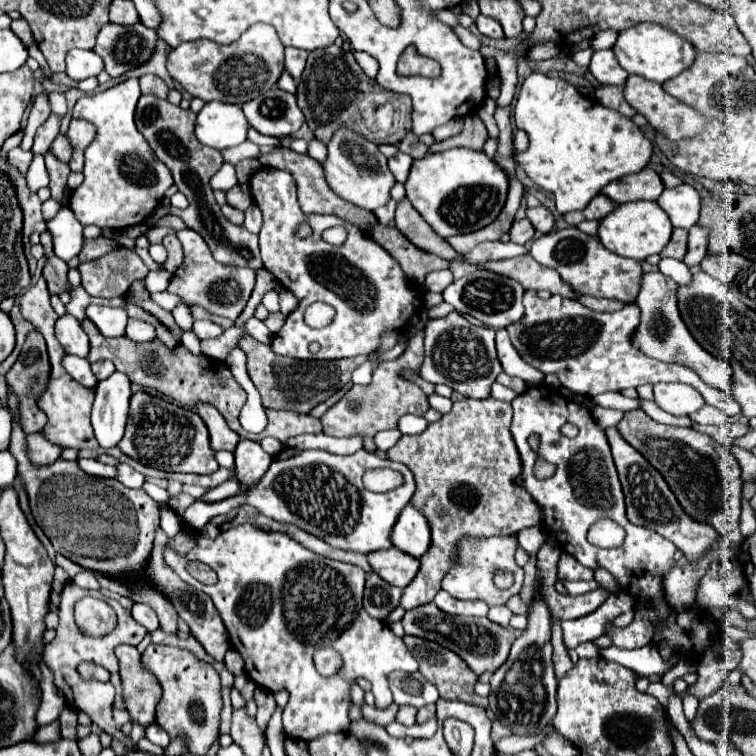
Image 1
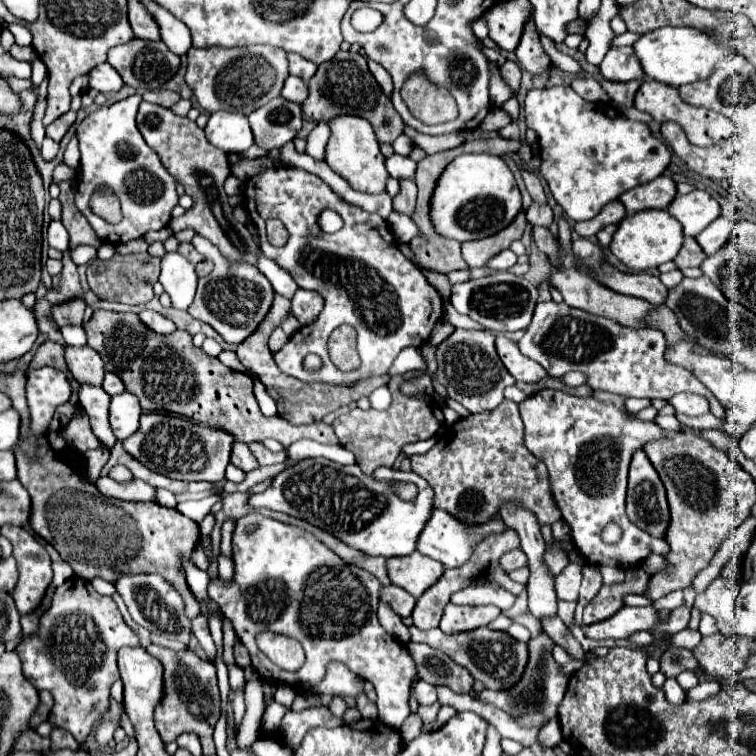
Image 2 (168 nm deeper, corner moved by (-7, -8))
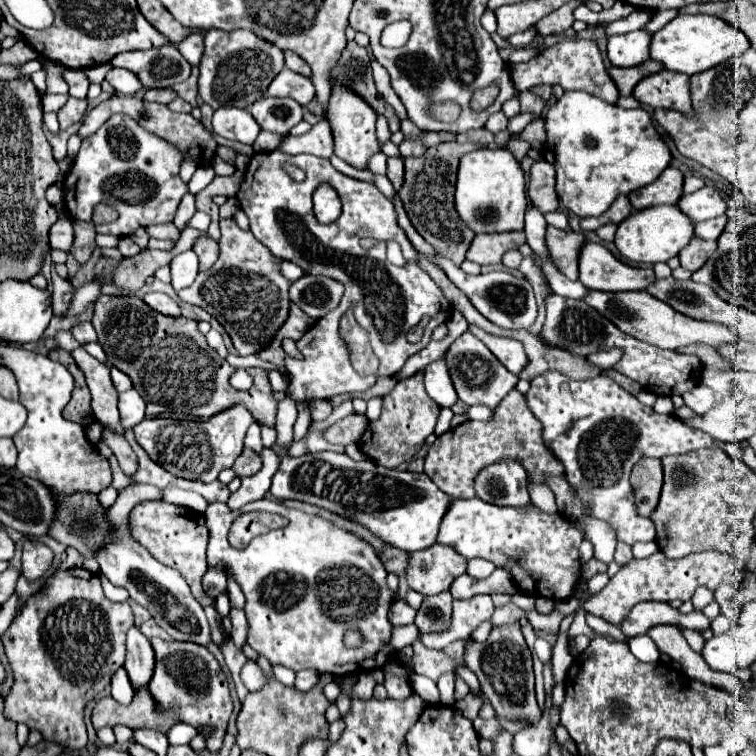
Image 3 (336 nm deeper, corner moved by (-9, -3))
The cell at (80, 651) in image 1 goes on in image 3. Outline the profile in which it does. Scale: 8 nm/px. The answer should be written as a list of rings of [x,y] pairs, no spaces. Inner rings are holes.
[[[67,569],[51,577],[45,591],[33,595],[19,617],[13,619],[3,635],[5,655],[13,671],[13,687],[4,700],[3,714],[15,723],[25,723],[29,729],[39,729],[43,739],[57,741],[67,749],[83,749],[87,745],[87,729],[83,711],[85,705],[101,693],[115,671],[125,661],[125,633],[133,627],[129,603],[113,603],[103,595],[97,573],[87,569]]]

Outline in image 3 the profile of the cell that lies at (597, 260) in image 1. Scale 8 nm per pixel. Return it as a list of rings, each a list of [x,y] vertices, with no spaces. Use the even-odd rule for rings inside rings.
[[[547,213],[545,215],[545,219],[547,219],[547,223],[549,225],[553,225],[553,227],[559,227],[559,229],[563,229],[563,231],[571,231],[571,227],[569,227],[569,221],[567,221],[567,215],[565,213]]]

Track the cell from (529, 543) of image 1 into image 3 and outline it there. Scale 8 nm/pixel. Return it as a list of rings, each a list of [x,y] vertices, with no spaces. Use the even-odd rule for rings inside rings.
[[[499,461],[483,469],[475,479],[477,497],[503,507],[521,507],[531,505],[527,493],[527,473],[517,461]]]

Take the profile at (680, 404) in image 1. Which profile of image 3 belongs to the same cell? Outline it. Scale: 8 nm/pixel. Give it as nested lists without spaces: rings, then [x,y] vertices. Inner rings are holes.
[[[697,385],[697,387],[693,387],[691,391],[687,391],[687,393],[683,395],[683,401],[685,401],[685,405],[691,407],[697,415],[703,415],[703,413],[707,413],[707,411],[713,407],[715,397],[713,397],[713,391],[711,391],[709,387]]]

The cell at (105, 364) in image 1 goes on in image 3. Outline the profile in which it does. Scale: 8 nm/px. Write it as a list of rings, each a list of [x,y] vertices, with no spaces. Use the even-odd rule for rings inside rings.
[[[111,367],[111,379],[113,379],[113,385],[115,385],[115,389],[117,389],[119,393],[133,387],[133,385],[131,385],[131,379],[129,379],[125,373],[121,373],[119,369],[115,369],[115,367]]]

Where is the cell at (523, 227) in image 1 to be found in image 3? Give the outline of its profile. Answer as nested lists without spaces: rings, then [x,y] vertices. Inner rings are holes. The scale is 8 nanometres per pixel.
[[[551,225],[547,227],[547,247],[551,257],[555,259],[559,271],[573,281],[577,279],[577,255],[583,241],[585,237],[581,233],[565,233]]]

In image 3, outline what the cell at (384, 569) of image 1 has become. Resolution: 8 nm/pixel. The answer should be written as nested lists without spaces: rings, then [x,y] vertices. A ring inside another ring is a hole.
[[[431,545],[429,549],[409,555],[407,583],[421,595],[437,595],[467,571],[467,559],[445,545]]]

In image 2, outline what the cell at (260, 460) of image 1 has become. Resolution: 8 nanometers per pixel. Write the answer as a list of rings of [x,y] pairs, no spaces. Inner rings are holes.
[[[251,442],[249,450],[253,452],[253,456],[259,460],[261,466],[269,466],[269,464],[283,464],[287,460],[287,450],[281,452],[269,452],[261,442]]]

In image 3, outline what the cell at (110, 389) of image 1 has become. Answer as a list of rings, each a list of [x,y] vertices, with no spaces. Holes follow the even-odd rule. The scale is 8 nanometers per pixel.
[[[135,389],[119,393],[119,413],[121,425],[125,425],[125,429],[135,427],[145,417],[145,401]]]

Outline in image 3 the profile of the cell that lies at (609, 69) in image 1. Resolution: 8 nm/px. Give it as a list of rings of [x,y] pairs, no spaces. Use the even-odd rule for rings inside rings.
[[[641,29],[609,37],[607,57],[615,67],[637,67],[649,59],[649,41],[651,33]]]

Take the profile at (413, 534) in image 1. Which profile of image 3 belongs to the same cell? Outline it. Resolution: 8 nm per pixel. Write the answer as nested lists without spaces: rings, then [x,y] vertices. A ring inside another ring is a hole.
[[[479,497],[467,501],[453,499],[453,505],[449,505],[449,513],[445,513],[445,521],[441,521],[437,535],[437,543],[453,547],[465,559],[481,557],[507,569],[523,593],[549,599],[569,599],[579,583],[581,541],[583,535],[577,525],[559,513],[547,515],[537,507],[527,513],[525,509],[497,507],[481,501]]]

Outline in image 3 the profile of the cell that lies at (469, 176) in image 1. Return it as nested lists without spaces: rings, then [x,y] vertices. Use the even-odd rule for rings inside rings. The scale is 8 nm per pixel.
[[[477,149],[461,157],[455,185],[455,209],[475,233],[503,233],[523,229],[527,207],[525,175],[507,149]]]

